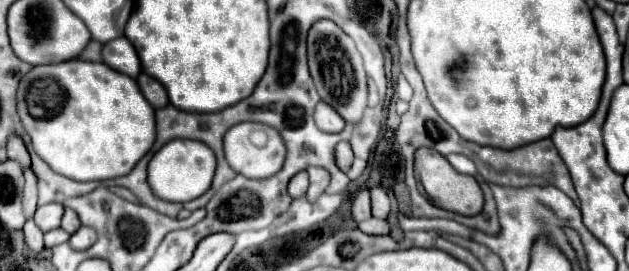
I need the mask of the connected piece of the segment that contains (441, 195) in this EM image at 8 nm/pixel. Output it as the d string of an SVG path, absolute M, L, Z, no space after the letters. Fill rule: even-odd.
M431 147L417 149L413 171L415 171L415 175L419 175L423 191L433 205L459 213L459 215L477 215L483 209L483 193L481 193L481 187L475 181L475 177L455 171L443 155L435 153L435 149L431 149Z

